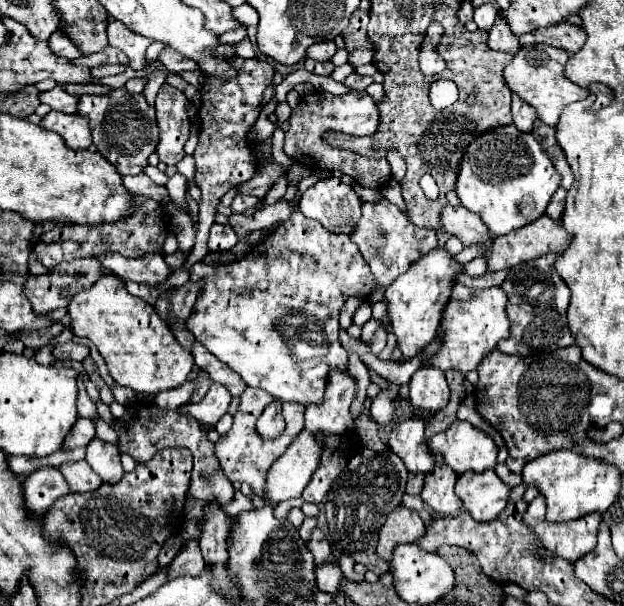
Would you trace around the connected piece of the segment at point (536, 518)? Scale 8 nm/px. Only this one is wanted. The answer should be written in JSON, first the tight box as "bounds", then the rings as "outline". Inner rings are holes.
{"bounds":[524,495,602,563],"outline":[[[538,495],[524,513],[524,521],[534,529],[534,533],[554,551],[558,557],[574,563],[578,557],[586,555],[596,547],[596,533],[602,521],[600,513],[584,515],[568,523],[546,521],[546,499]]]}

